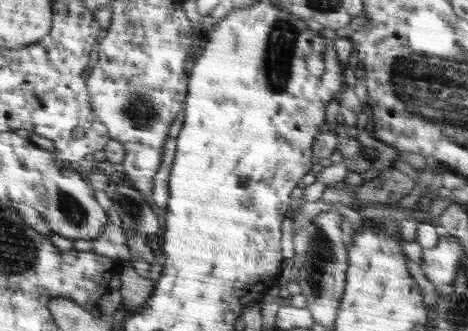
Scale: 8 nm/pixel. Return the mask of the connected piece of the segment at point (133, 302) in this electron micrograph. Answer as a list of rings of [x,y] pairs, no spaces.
[[[127,262],[119,273],[121,279],[120,294],[123,307],[133,311],[140,311],[146,306],[148,297],[154,291],[155,283],[150,278],[140,276],[133,266]]]

